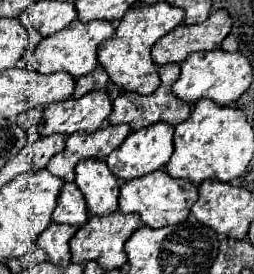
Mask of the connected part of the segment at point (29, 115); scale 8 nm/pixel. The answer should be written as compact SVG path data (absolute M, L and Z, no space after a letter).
M42 106L38 108L32 108L32 110L26 110L18 116L18 124L24 128L24 132L28 134L28 140L30 142L36 142L40 136L38 136L38 122L42 118Z

